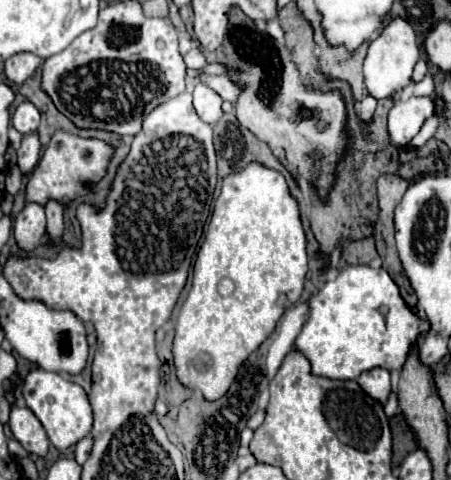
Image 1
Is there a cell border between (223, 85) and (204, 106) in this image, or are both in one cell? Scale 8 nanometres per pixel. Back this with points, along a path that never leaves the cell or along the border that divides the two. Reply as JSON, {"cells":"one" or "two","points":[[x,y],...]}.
{"cells":"two","points":[[197,82],[206,84],[208,87],[211,87],[217,94],[219,94],[219,96],[224,101]]}

